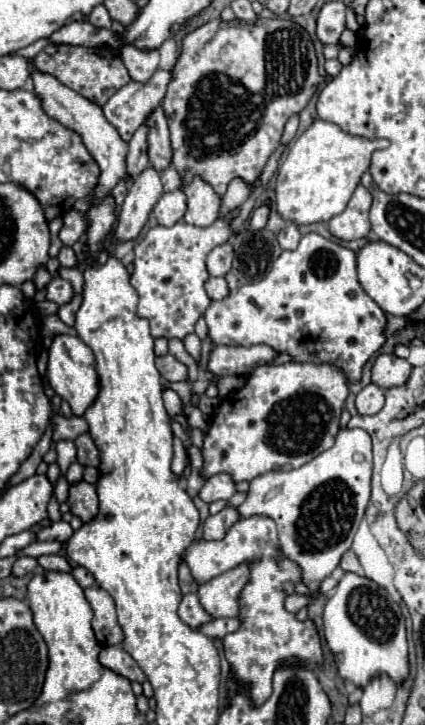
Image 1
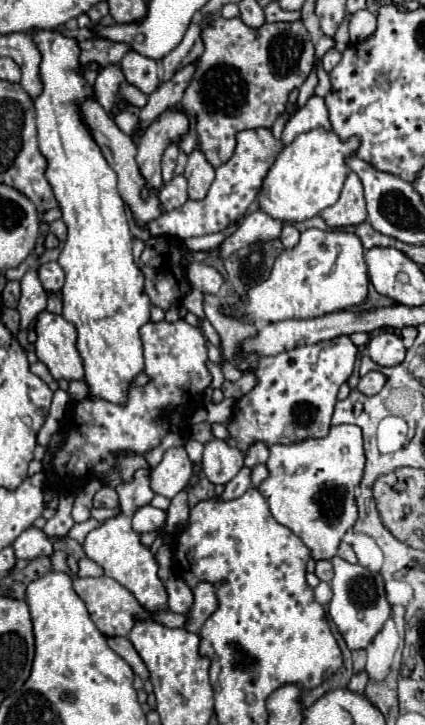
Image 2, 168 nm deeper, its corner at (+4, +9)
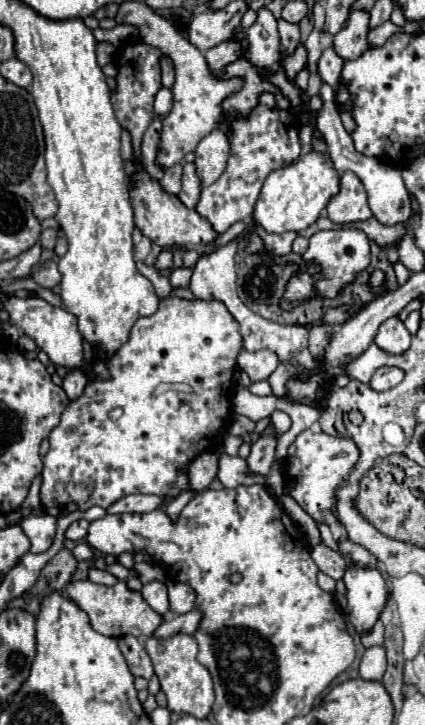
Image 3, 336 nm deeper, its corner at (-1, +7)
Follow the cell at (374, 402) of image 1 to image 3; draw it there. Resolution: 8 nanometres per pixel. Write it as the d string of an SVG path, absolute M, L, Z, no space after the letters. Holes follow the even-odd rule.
M383 366L383 368L379 368L379 370L373 374L369 386L371 386L373 390L377 390L377 392L385 392L385 390L397 386L397 384L403 380L403 376L405 376L405 374L403 374L399 368L387 368L387 366Z

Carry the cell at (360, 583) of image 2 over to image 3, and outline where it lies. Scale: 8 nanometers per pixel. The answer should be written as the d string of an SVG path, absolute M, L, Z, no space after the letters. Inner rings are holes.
M349 564L343 576L347 590L347 618L363 636L369 634L385 608L385 580L375 568Z

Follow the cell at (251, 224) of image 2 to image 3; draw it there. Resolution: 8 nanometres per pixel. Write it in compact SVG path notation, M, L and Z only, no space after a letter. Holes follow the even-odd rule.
M255 226L253 232L263 240L265 248L273 254L289 254L291 252L291 242L295 240L297 232L283 232L283 234L269 234L261 226Z

